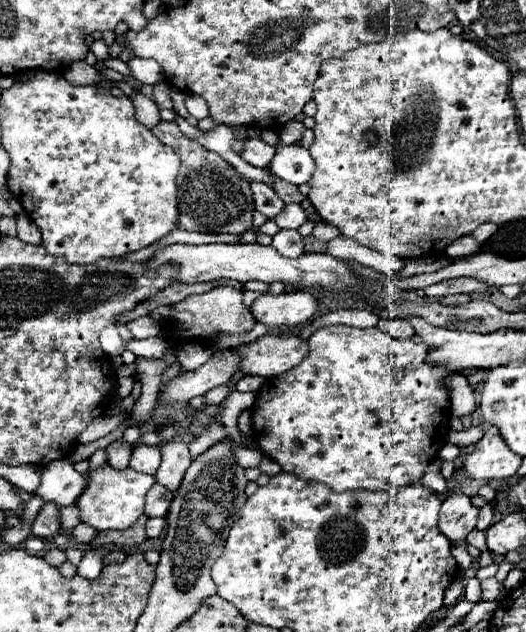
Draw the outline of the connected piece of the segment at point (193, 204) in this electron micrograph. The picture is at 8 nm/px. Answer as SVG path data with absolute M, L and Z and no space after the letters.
M161 122L153 128L153 134L171 146L181 156L181 170L177 176L179 186L179 228L195 232L229 232L243 234L251 228L251 216L255 210L249 182L239 176L219 154L207 152L187 138L175 122Z

